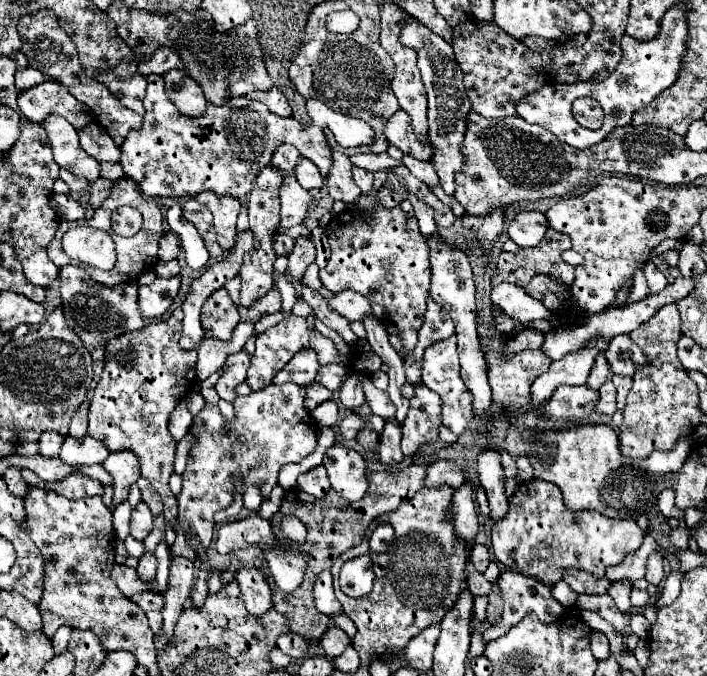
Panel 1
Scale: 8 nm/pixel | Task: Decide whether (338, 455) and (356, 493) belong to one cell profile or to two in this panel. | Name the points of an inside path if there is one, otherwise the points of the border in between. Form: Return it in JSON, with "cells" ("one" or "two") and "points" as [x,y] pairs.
{"cells":"one","points":[[343,466]]}

